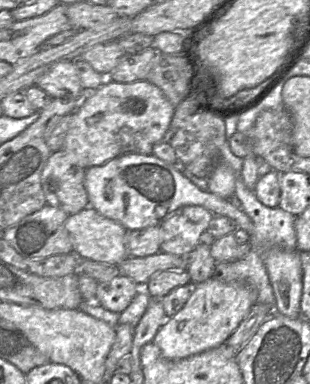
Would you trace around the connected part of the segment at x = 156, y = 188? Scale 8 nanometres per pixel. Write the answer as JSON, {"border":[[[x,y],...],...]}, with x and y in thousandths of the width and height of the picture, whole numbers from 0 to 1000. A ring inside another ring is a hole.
{"border":[[[406,398],[332,430],[287,435],[274,443],[271,482],[294,539],[326,560],[387,581],[413,602],[516,586],[565,547],[603,534],[652,536],[690,563],[735,565],[768,594],[781,594],[803,612],[813,609],[819,596],[813,573],[777,544],[758,542],[732,518],[645,495],[555,430],[487,401]]]}

